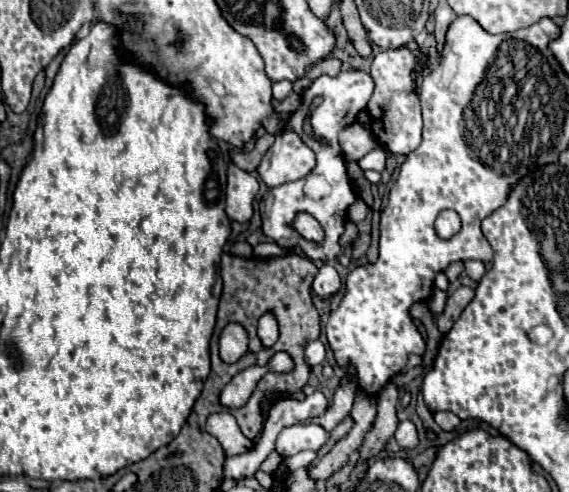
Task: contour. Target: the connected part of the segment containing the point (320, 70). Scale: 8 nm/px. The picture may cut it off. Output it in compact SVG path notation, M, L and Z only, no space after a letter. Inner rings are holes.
M329 56L323 59L323 61L313 65L313 67L305 73L305 76L312 80L323 74L334 77L341 71L341 65L342 64L341 62L338 62L338 59Z

